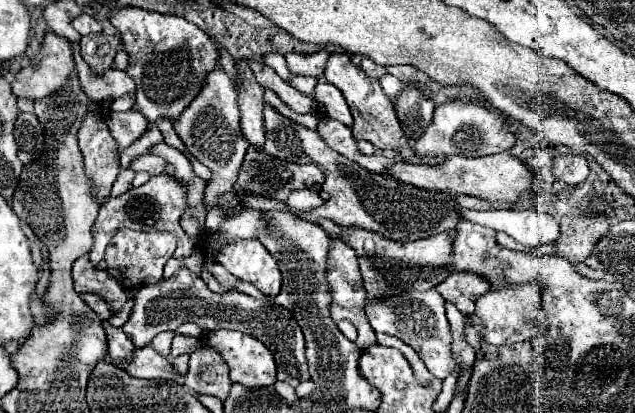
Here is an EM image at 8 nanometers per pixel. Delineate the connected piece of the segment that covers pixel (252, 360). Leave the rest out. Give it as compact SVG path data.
M215 330L210 331L205 338L205 344L219 350L219 354L223 356L223 360L229 366L229 376L231 382L239 382L245 388L257 390L257 388L267 388L275 384L275 360L273 354L267 350L267 346L263 346L259 340L243 334L243 332L232 330Z

